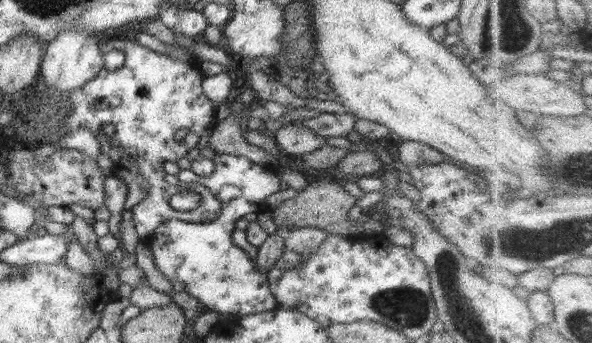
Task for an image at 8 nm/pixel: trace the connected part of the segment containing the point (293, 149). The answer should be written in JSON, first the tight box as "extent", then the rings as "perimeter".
{"extent":[272,124,326,157],"perimeter":[[[293,124],[280,128],[272,137],[285,157],[311,153],[326,143],[323,137],[308,127],[297,127]]]}

